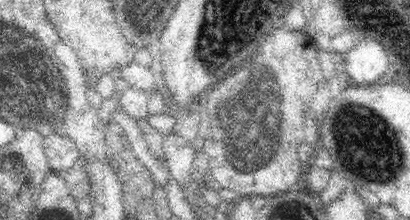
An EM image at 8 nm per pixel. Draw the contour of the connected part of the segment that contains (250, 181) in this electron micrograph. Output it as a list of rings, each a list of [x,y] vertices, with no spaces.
[[[274,28],[260,44],[258,52],[254,56],[250,56],[250,60],[246,60],[246,64],[242,64],[242,68],[238,68],[238,72],[230,72],[228,76],[228,86],[222,88],[222,80],[218,80],[218,84],[214,84],[214,88],[203,95],[204,102],[202,102],[206,108],[208,106],[208,114],[210,114],[210,132],[206,136],[206,142],[204,142],[204,150],[210,158],[210,168],[212,168],[212,176],[217,183],[220,183],[222,188],[226,190],[234,190],[234,192],[240,192],[244,194],[252,194],[252,198],[256,201],[267,200],[269,196],[276,196],[276,194],[284,194],[288,192],[288,188],[296,186],[300,174],[302,174],[302,162],[298,160],[298,146],[304,142],[304,108],[310,105],[310,98],[316,88],[319,88],[320,81],[322,81],[322,68],[320,60],[318,60],[317,46],[315,45],[314,38],[306,32],[296,32],[296,30],[286,30],[286,28]]]

